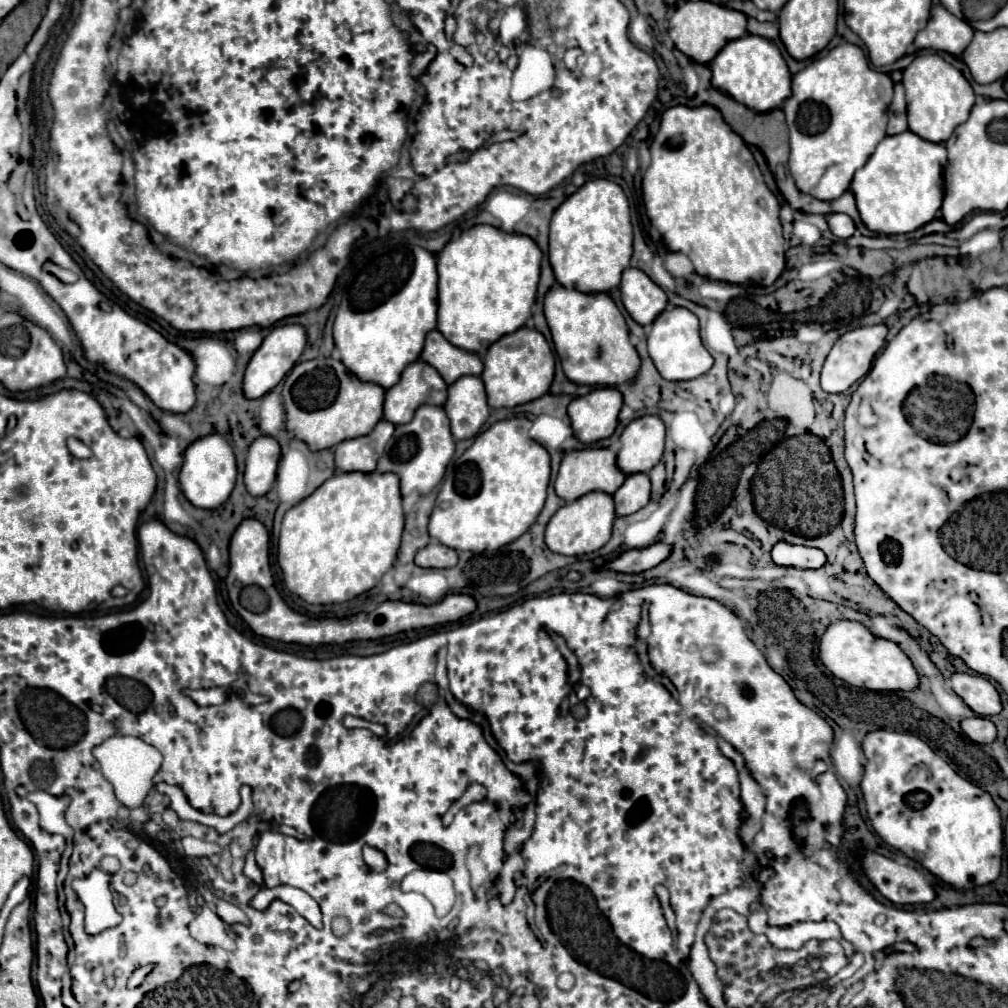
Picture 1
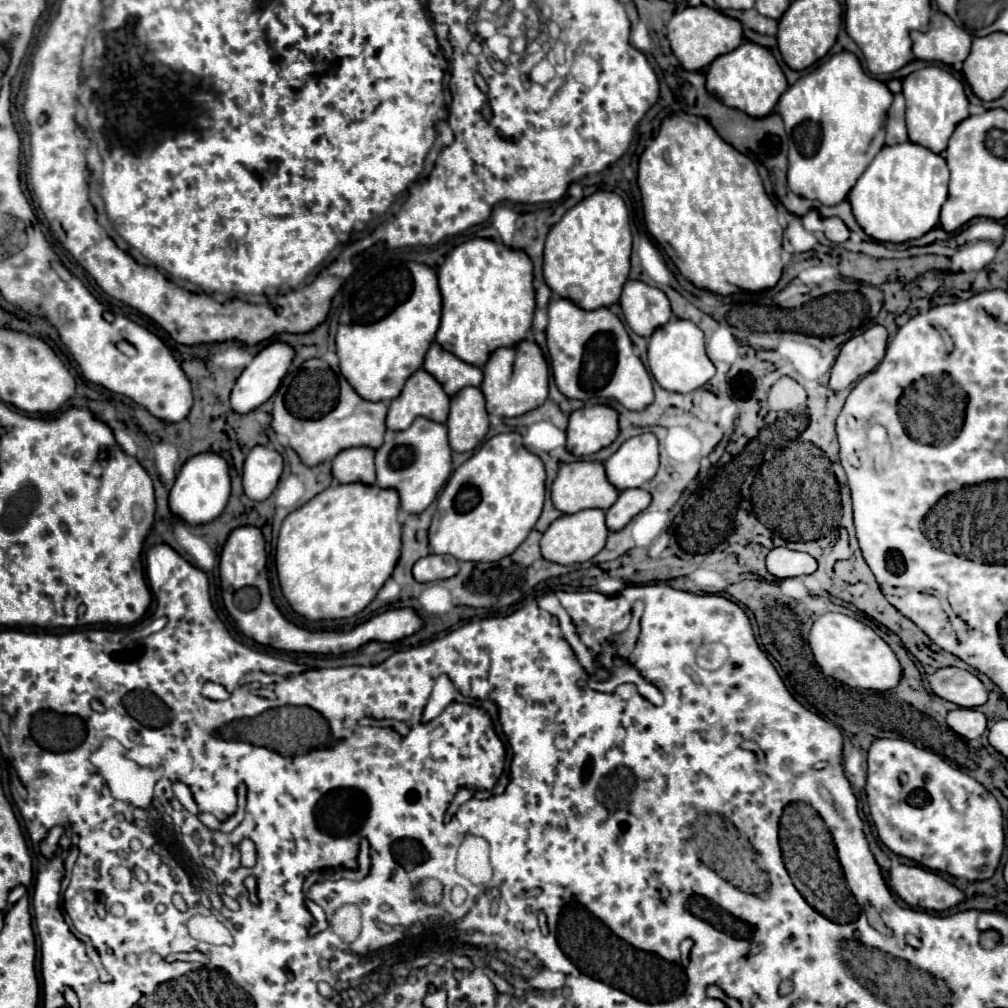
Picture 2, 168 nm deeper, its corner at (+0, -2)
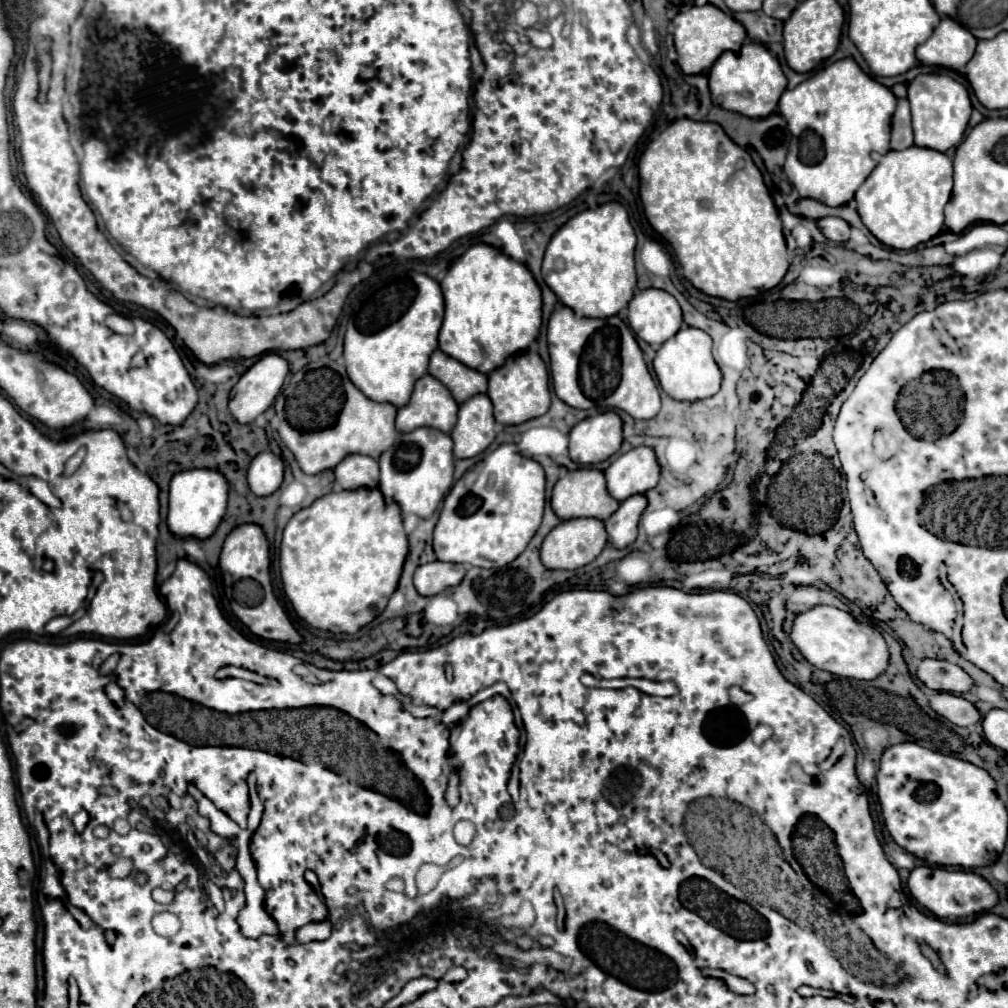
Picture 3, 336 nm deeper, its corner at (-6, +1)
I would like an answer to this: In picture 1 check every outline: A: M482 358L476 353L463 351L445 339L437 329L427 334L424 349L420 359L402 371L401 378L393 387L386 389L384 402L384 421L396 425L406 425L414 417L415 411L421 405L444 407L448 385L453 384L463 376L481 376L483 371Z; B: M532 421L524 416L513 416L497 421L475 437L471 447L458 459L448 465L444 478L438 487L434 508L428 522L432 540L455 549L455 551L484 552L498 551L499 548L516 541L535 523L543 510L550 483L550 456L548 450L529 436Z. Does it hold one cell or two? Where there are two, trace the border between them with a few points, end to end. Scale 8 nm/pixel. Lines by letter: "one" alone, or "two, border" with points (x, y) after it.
A: two, border (420, 358), (438, 373), (447, 386)
B: one

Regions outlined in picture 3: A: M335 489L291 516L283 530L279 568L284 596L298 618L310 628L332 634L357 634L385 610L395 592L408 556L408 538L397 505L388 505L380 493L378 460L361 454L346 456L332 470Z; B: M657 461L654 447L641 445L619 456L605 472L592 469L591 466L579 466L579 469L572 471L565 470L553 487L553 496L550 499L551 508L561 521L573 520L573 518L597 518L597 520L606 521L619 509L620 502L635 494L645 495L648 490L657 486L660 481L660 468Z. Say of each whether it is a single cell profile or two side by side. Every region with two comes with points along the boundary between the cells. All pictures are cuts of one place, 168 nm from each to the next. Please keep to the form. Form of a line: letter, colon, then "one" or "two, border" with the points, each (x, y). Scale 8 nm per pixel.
A: two, border (377, 488), (358, 488), (339, 489)
B: two, border (604, 472), (606, 491), (619, 503)

